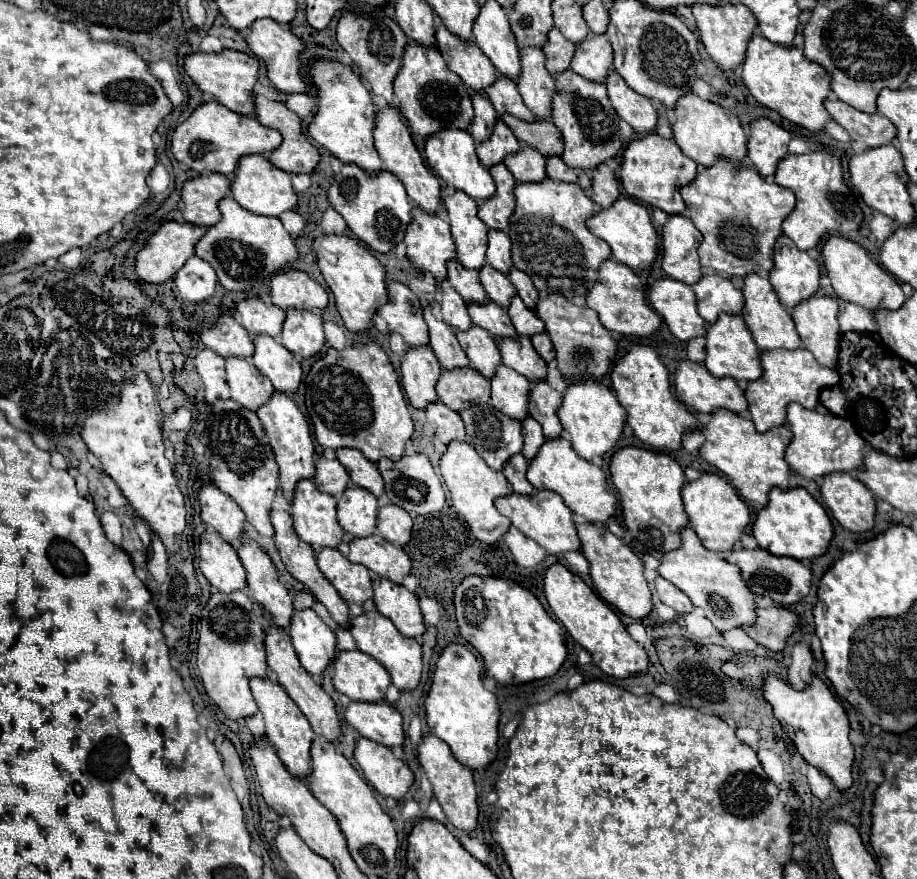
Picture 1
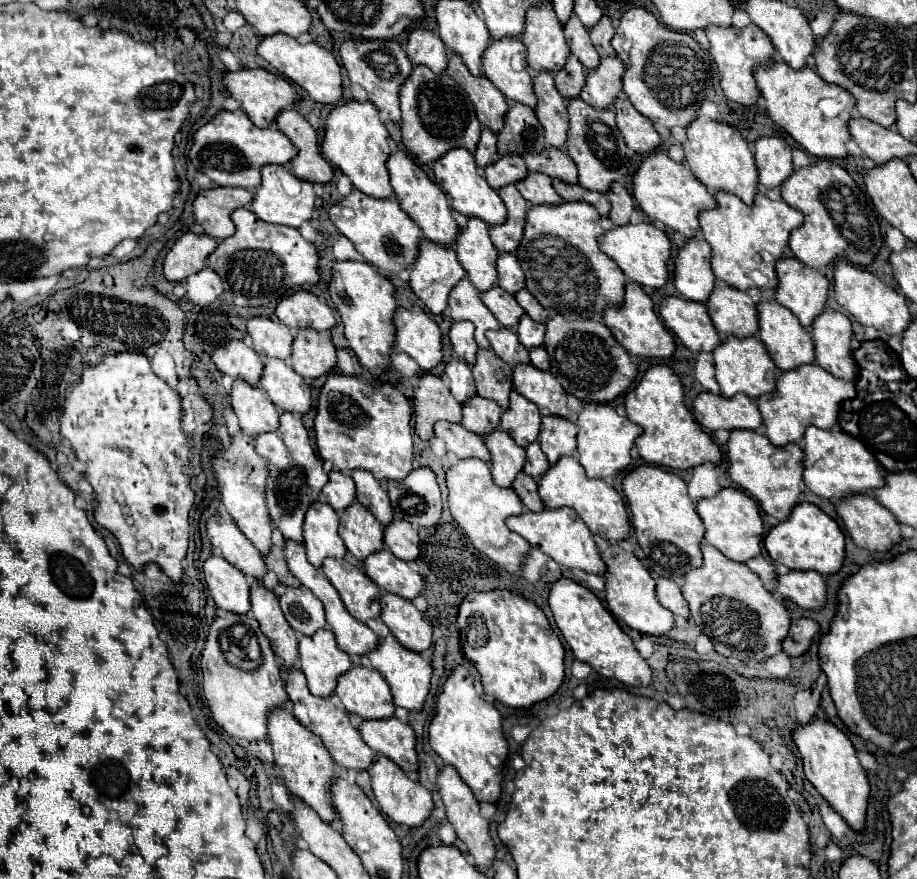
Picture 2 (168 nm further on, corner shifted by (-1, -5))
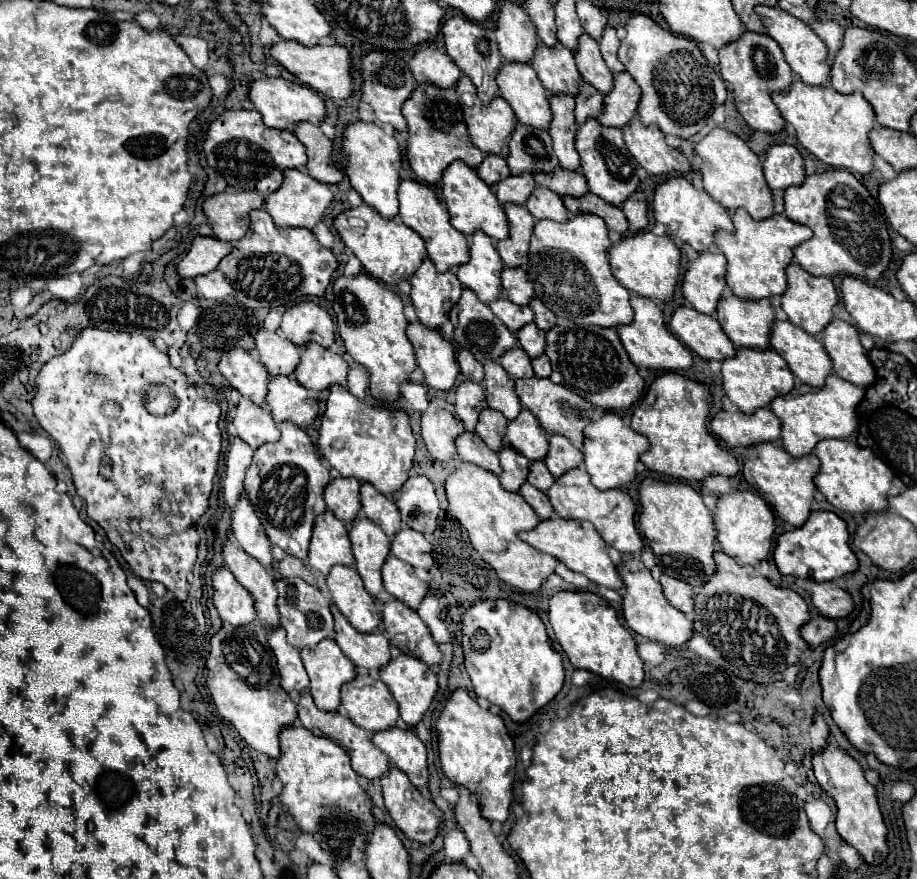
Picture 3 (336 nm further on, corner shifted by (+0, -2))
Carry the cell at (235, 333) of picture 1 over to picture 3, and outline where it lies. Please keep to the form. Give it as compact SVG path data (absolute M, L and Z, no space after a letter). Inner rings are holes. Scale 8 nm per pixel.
M228 349L224 351L218 371L228 379L228 383L238 389L244 397L256 401L256 405L264 405L266 385L268 385L268 369L250 355L246 349Z

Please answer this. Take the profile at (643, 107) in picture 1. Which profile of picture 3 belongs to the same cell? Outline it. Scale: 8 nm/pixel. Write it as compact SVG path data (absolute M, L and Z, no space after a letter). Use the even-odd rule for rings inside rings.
M632 119L624 131L626 149L632 157L652 175L668 175L688 171L688 159L676 153L666 141L656 125L642 125L640 119Z

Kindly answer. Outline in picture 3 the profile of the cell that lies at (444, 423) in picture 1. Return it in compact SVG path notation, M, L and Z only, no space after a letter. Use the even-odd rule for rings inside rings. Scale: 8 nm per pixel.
M464 431L460 433L456 439L456 449L458 449L458 455L462 461L468 461L468 463L474 463L474 465L480 465L492 473L500 473L500 463L498 463L498 453L492 451L476 433L470 433L470 431Z

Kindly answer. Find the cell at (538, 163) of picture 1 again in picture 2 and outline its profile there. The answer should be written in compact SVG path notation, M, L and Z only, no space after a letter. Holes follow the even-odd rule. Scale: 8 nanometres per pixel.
M529 172L525 180L517 182L517 190L529 202L529 206L539 206L539 204L557 206L557 204L561 204L559 194L551 186L551 178L543 176L543 174Z

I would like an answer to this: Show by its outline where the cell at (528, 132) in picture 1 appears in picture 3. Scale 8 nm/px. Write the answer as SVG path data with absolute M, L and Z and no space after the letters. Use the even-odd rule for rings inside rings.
M558 165L552 173L538 171L538 173L532 173L532 175L534 175L534 181L538 185L548 187L562 197L568 195L568 193L572 193L572 197L580 197L580 193L588 193L584 175L580 171L570 171L570 169L564 169L564 167Z

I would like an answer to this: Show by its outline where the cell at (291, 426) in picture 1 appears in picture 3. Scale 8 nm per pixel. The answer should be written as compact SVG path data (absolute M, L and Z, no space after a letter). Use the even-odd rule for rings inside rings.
M284 421L280 423L280 431L280 441L260 445L254 451L244 487L248 499L260 515L268 539L284 553L306 559L314 519L326 509L322 493L330 483L330 473L326 467L322 467L322 459L314 451L312 441L302 427L292 421Z

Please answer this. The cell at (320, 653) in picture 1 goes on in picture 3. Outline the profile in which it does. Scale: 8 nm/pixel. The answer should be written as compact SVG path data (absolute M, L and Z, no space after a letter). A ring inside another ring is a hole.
M324 639L316 647L304 647L302 661L310 677L310 693L320 709L336 711L340 687L356 677L356 667L338 649L334 639Z

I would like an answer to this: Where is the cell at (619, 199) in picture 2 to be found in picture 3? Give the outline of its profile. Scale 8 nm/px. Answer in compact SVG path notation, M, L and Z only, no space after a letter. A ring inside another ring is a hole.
M638 189L634 191L624 203L622 203L622 211L628 219L628 231L630 233L638 233L642 229L648 227L648 203L644 193Z

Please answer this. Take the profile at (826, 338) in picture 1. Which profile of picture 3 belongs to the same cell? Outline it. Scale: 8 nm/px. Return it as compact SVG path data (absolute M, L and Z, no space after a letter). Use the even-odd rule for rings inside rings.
M832 319L824 331L822 331L822 345L826 353L832 359L832 371L858 385L858 387L868 387L874 381L874 369L872 363L866 357L866 351L860 345L858 331L854 325Z

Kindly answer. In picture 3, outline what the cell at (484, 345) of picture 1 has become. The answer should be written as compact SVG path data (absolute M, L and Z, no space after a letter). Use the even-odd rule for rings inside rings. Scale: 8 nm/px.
M498 361L484 363L482 387L486 391L488 407L500 411L508 421L512 421L520 413L522 405L520 405L520 399L516 397L514 381Z

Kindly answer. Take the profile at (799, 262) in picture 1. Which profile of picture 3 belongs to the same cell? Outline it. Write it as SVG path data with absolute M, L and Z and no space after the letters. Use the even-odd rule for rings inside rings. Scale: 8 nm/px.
M790 263L786 267L786 279L788 279L788 289L782 295L782 309L786 311L788 319L798 327L806 329L806 333L810 335L820 333L822 327L828 325L828 321L832 319L832 307L838 303L838 295L832 285L832 279L810 275L798 263Z

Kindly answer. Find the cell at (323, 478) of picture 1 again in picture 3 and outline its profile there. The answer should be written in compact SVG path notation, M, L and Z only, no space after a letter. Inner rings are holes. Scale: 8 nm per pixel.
M338 477L324 489L324 501L340 521L350 523L360 513L360 481L352 477Z

